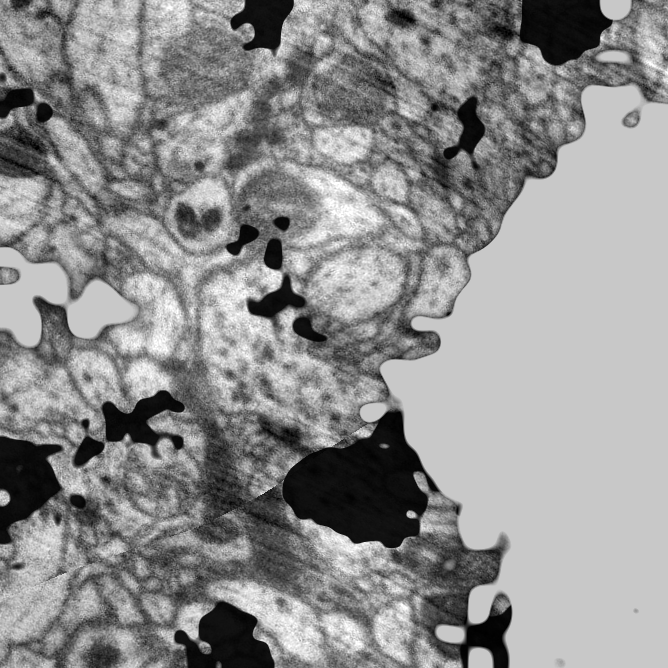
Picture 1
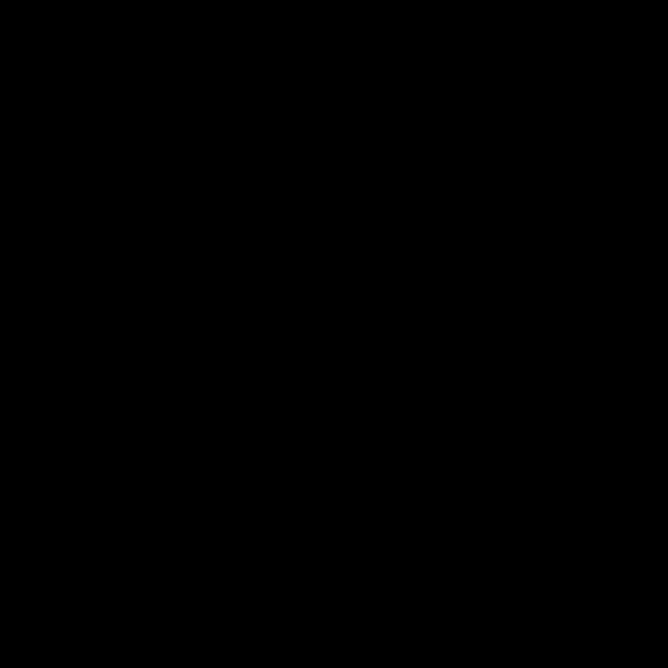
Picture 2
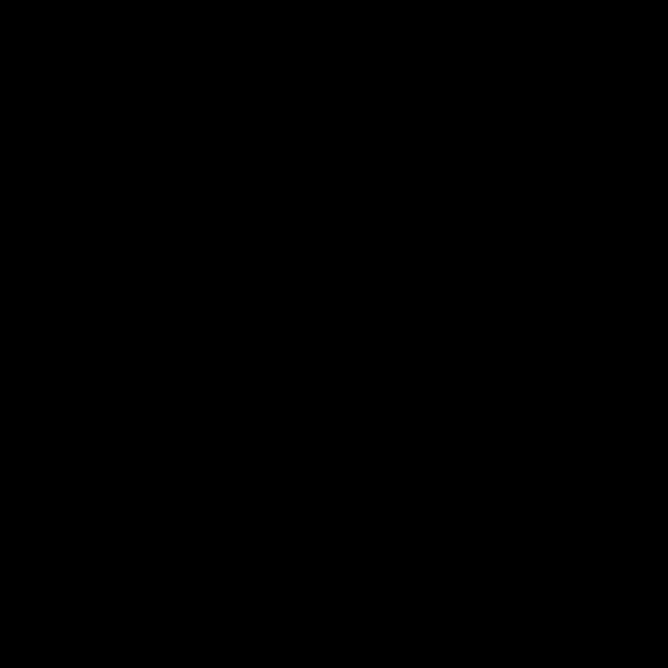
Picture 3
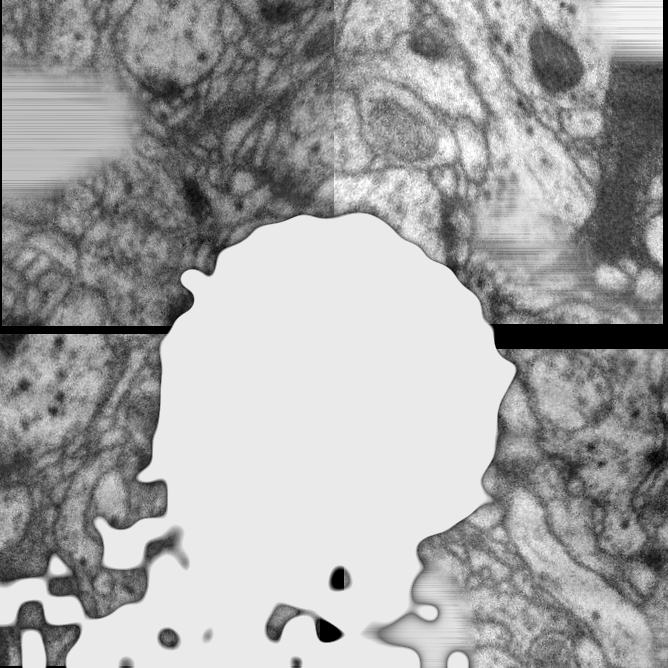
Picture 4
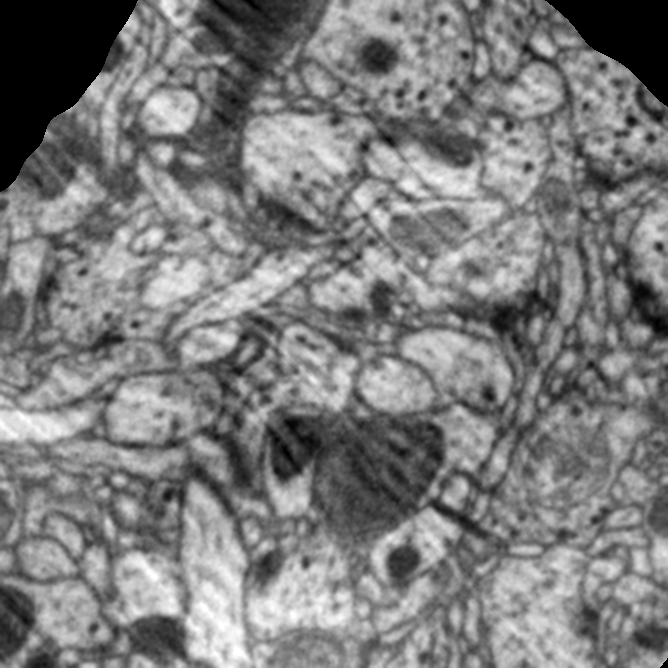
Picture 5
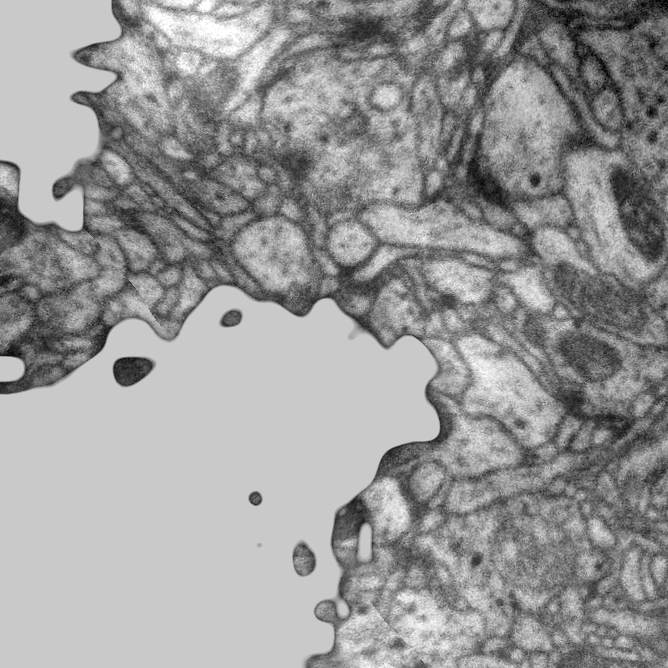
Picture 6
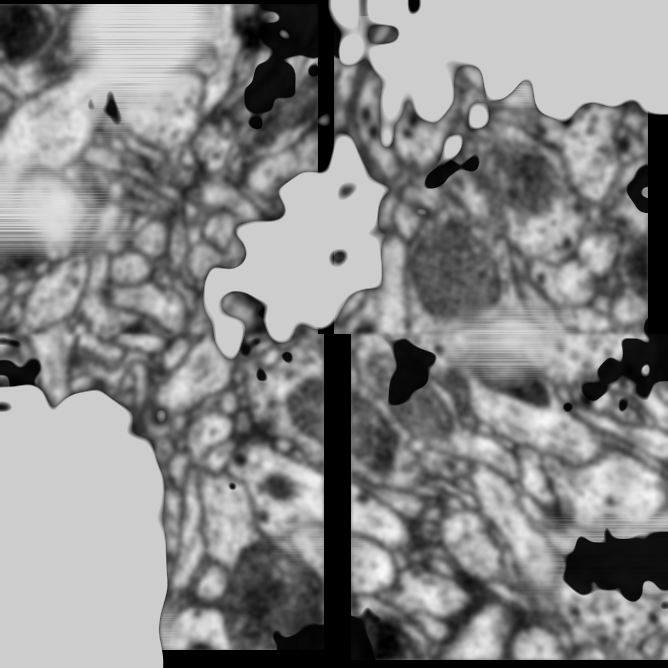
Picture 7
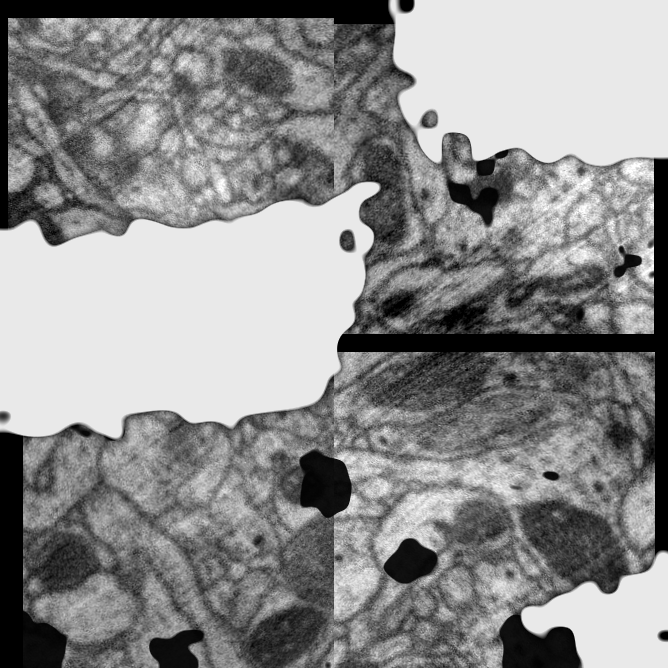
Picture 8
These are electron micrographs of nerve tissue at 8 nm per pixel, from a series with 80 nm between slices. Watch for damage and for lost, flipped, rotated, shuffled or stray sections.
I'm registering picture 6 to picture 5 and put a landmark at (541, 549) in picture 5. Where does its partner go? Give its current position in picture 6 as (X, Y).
(463, 603)

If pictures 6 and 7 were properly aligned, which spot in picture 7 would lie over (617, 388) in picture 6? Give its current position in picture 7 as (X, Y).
(282, 390)

